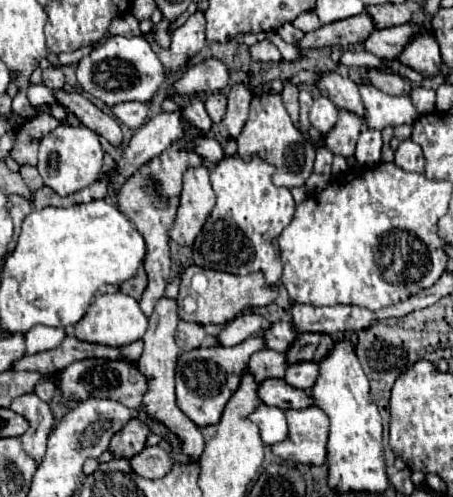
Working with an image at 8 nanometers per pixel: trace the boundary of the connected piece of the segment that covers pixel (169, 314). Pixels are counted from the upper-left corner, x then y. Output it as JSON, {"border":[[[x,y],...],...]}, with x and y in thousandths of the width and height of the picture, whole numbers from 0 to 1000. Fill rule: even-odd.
{"border":[[[358,598],[344,618],[340,618],[340,630],[331,634],[331,654],[327,654],[327,666],[318,670],[318,710],[309,714],[300,738],[313,746],[313,755],[322,755],[331,779],[313,803],[313,827],[366,855],[393,883],[397,883],[397,903],[406,915],[415,915],[428,932],[437,932],[446,907],[450,907],[450,883],[446,883],[446,871],[442,863],[393,823],[389,815],[389,799],[384,799],[384,742],[389,742],[389,722],[397,714],[397,698],[389,694],[384,686],[384,670],[389,670],[389,654],[393,654],[393,614],[389,606],[380,602],[366,602]]]}

